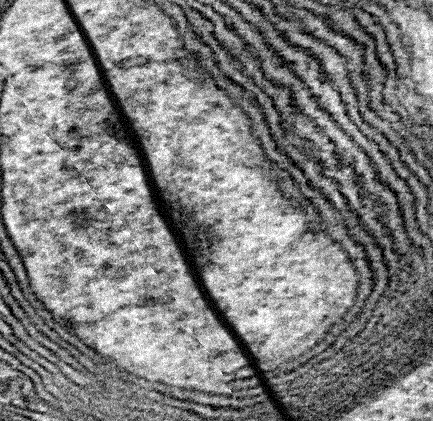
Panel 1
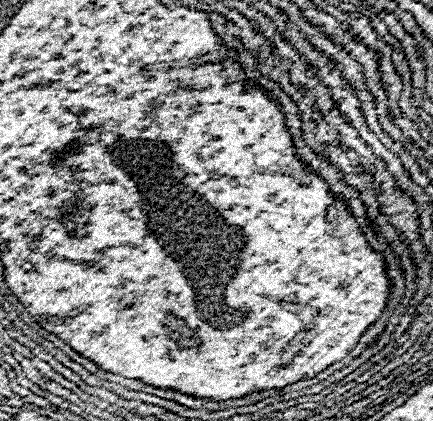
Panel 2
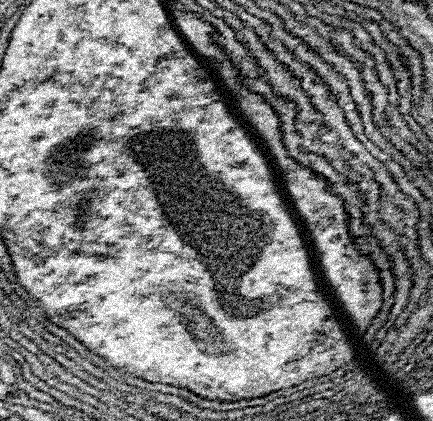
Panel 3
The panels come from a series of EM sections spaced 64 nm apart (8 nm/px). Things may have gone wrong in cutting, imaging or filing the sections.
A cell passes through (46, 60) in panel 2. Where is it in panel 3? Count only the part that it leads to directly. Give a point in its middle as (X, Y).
(128, 184)

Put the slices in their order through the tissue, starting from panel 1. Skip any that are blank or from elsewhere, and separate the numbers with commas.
1, 2, 3

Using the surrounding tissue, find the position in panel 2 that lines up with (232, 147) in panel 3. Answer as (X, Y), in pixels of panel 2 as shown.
(213, 159)

